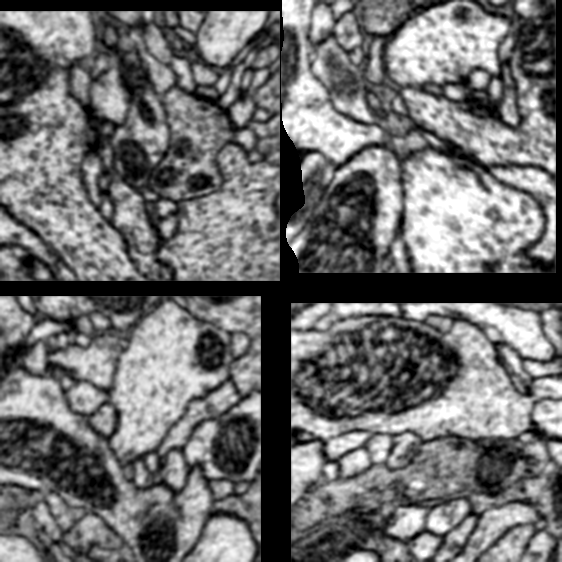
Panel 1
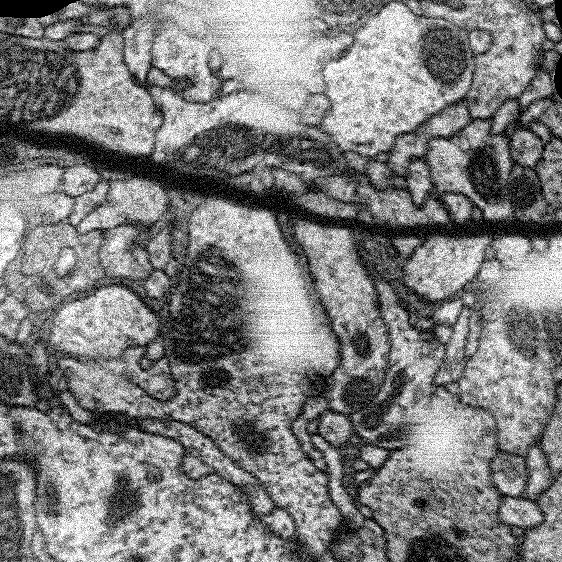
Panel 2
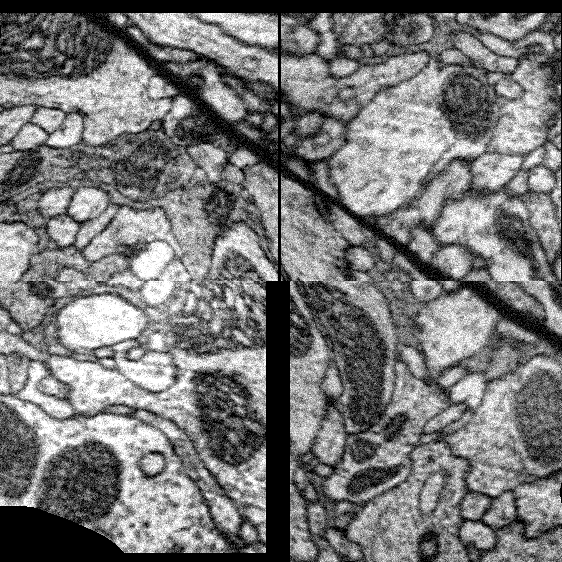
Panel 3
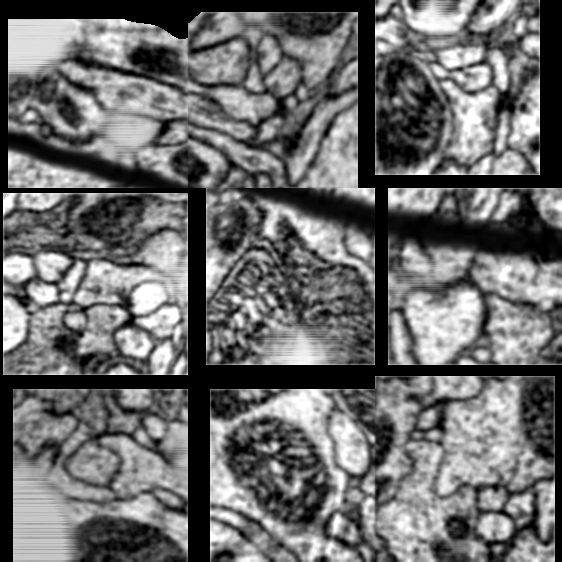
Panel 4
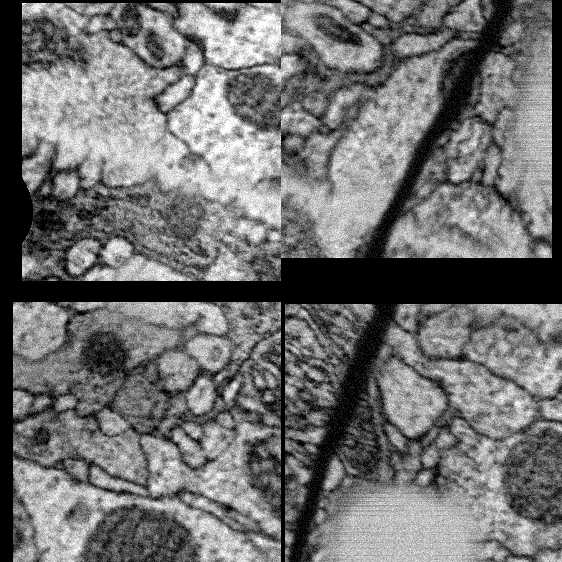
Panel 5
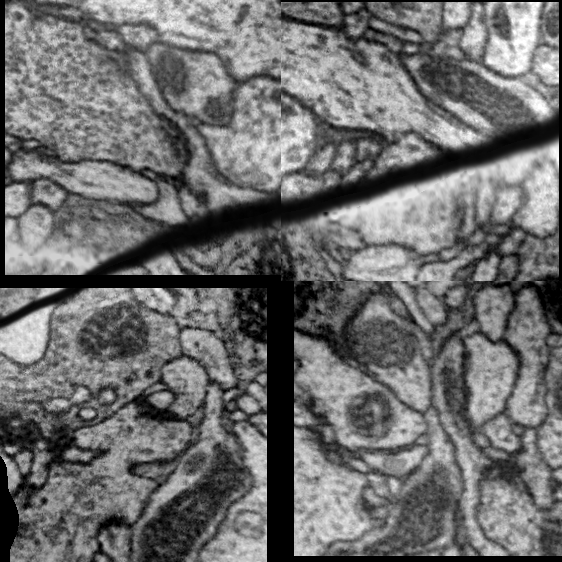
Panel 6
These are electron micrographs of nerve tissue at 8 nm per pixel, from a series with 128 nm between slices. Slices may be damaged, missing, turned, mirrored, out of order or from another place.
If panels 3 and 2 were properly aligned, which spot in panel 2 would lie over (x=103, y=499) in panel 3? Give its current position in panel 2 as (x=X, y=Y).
(x=142, y=513)

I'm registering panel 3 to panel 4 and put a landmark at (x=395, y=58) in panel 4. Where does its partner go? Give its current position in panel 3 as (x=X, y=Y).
(x=455, y=71)

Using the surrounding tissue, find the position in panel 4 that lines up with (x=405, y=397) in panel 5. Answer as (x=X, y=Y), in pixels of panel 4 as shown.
(x=420, y=339)

